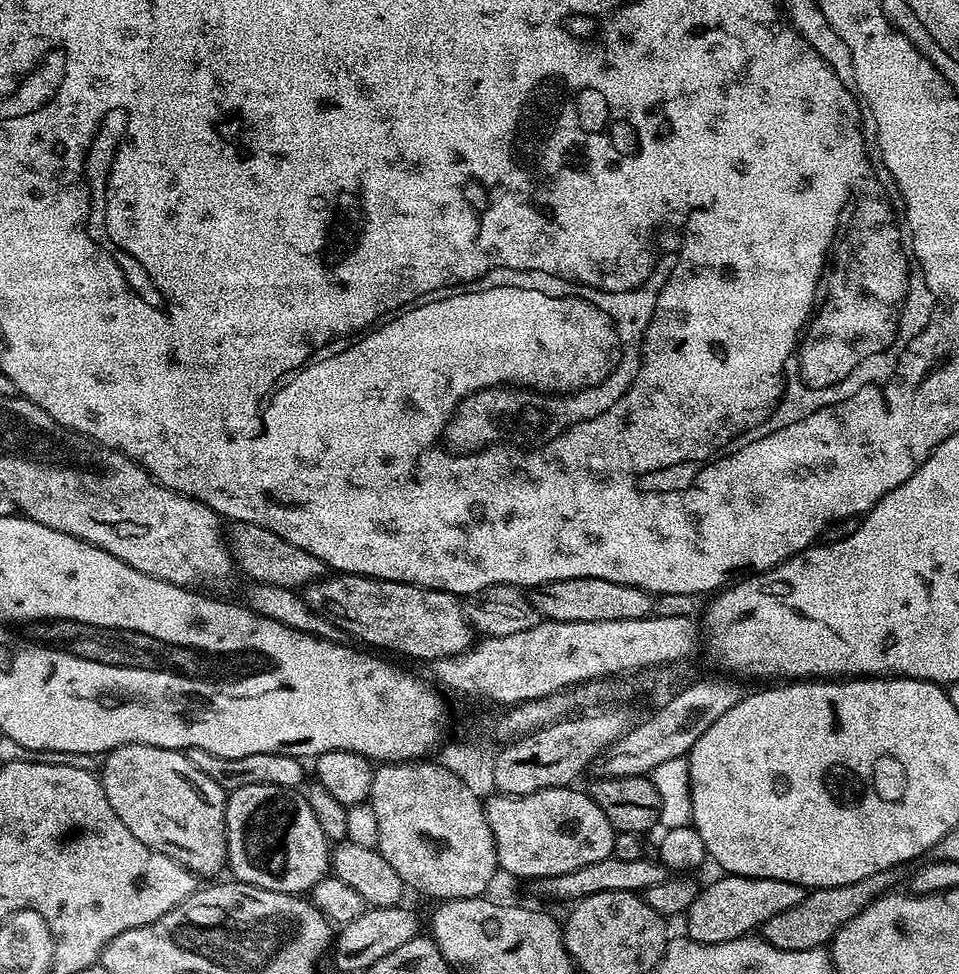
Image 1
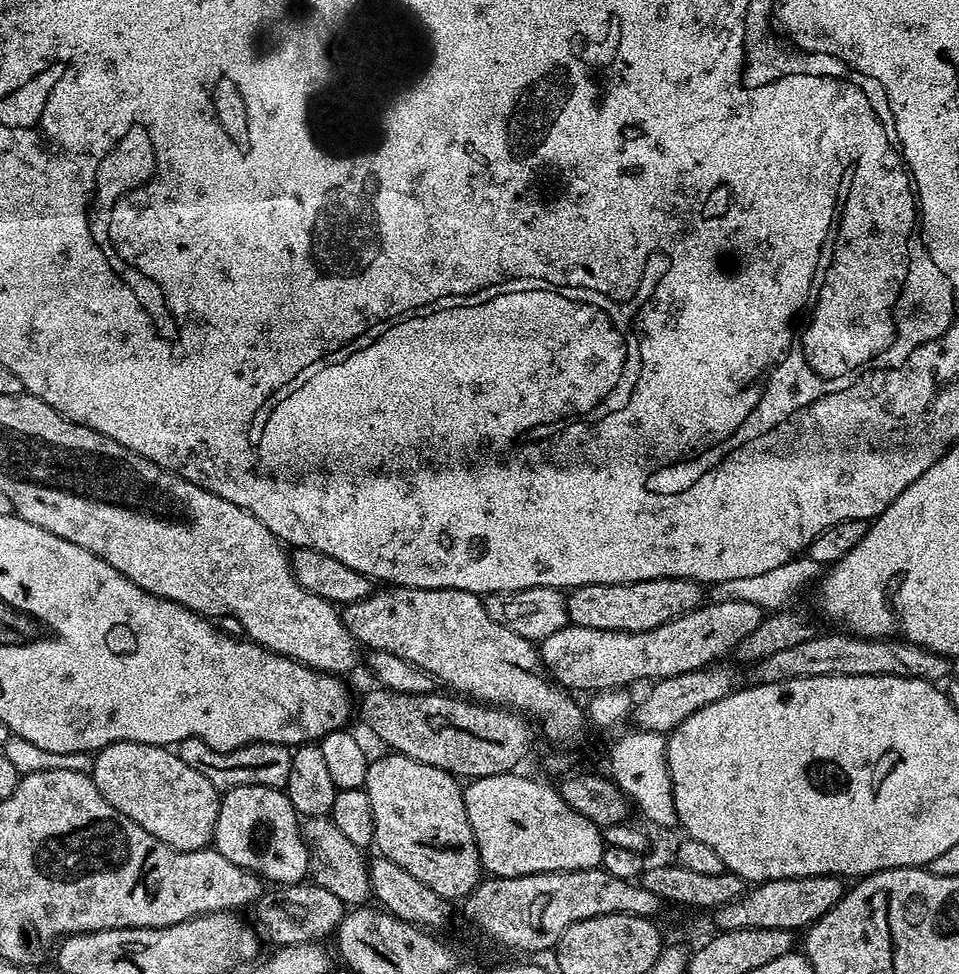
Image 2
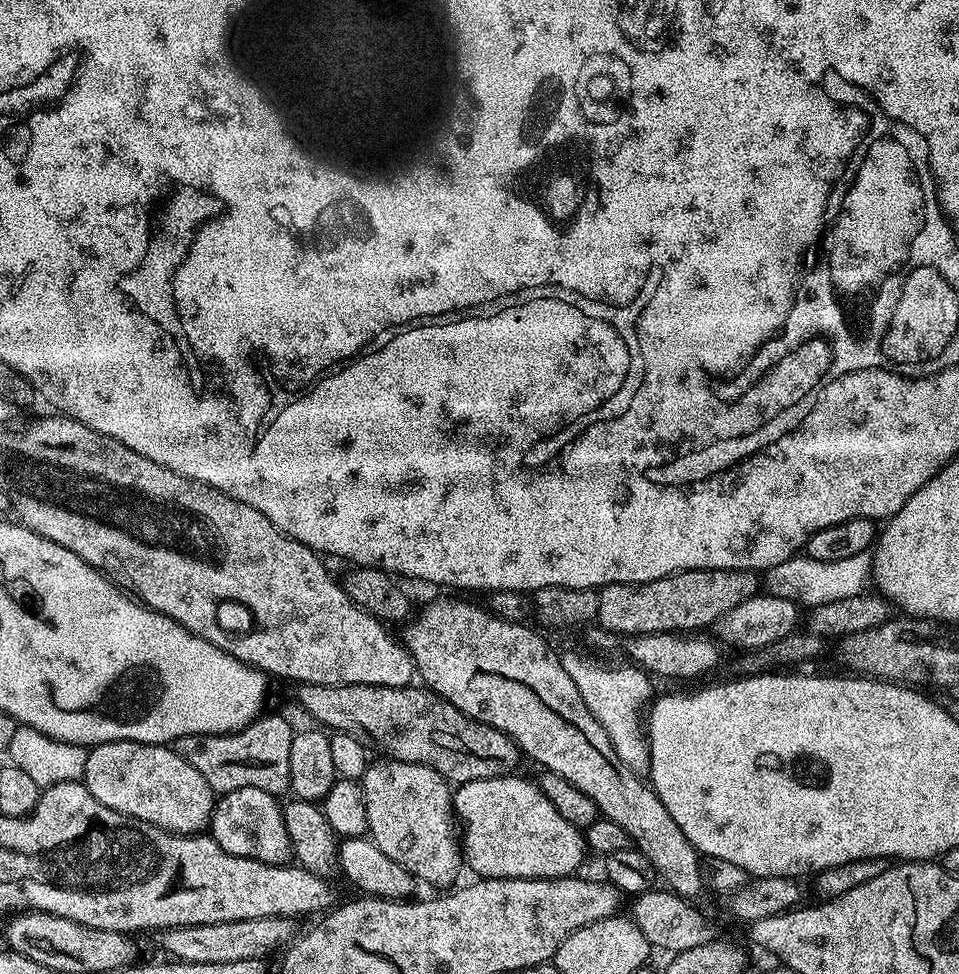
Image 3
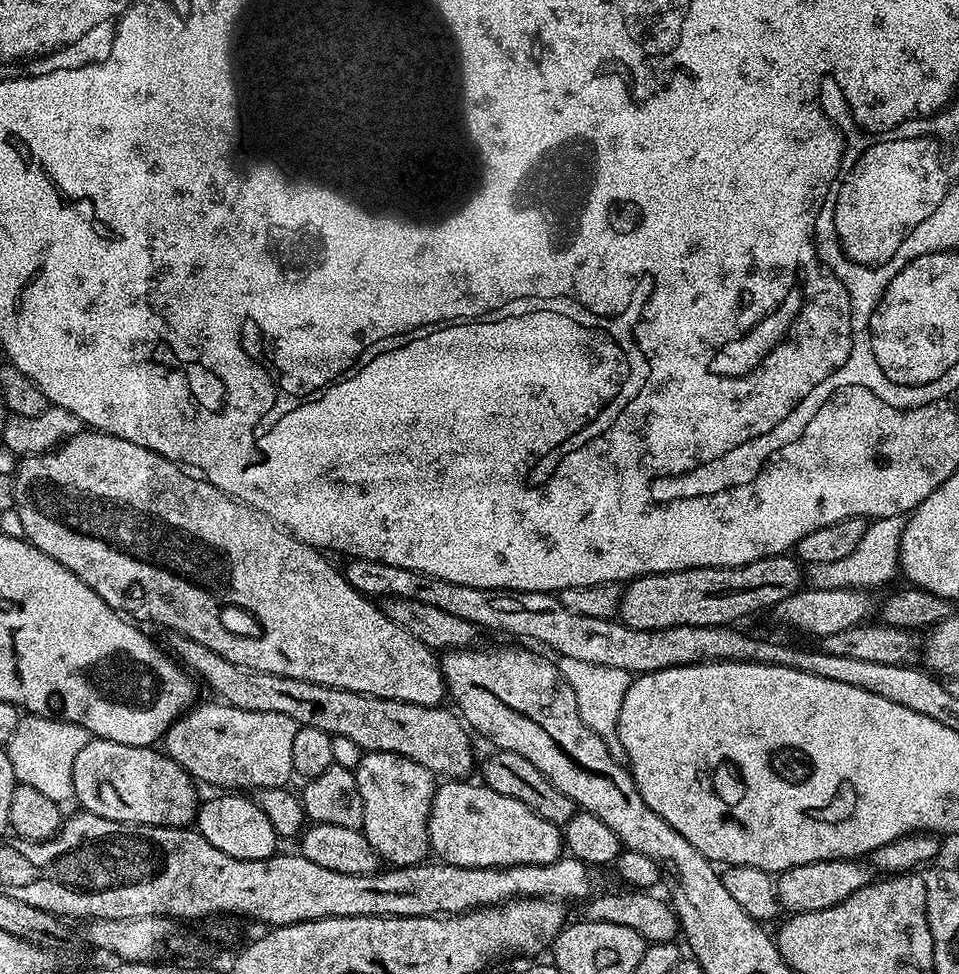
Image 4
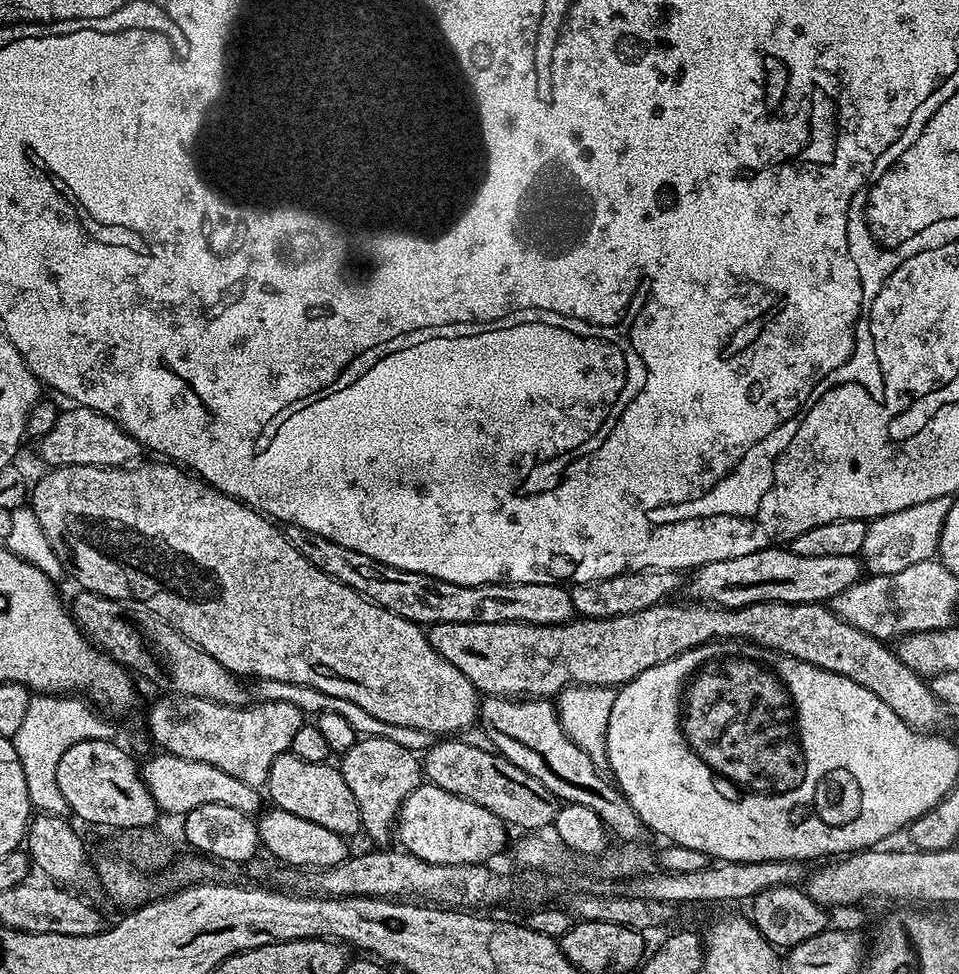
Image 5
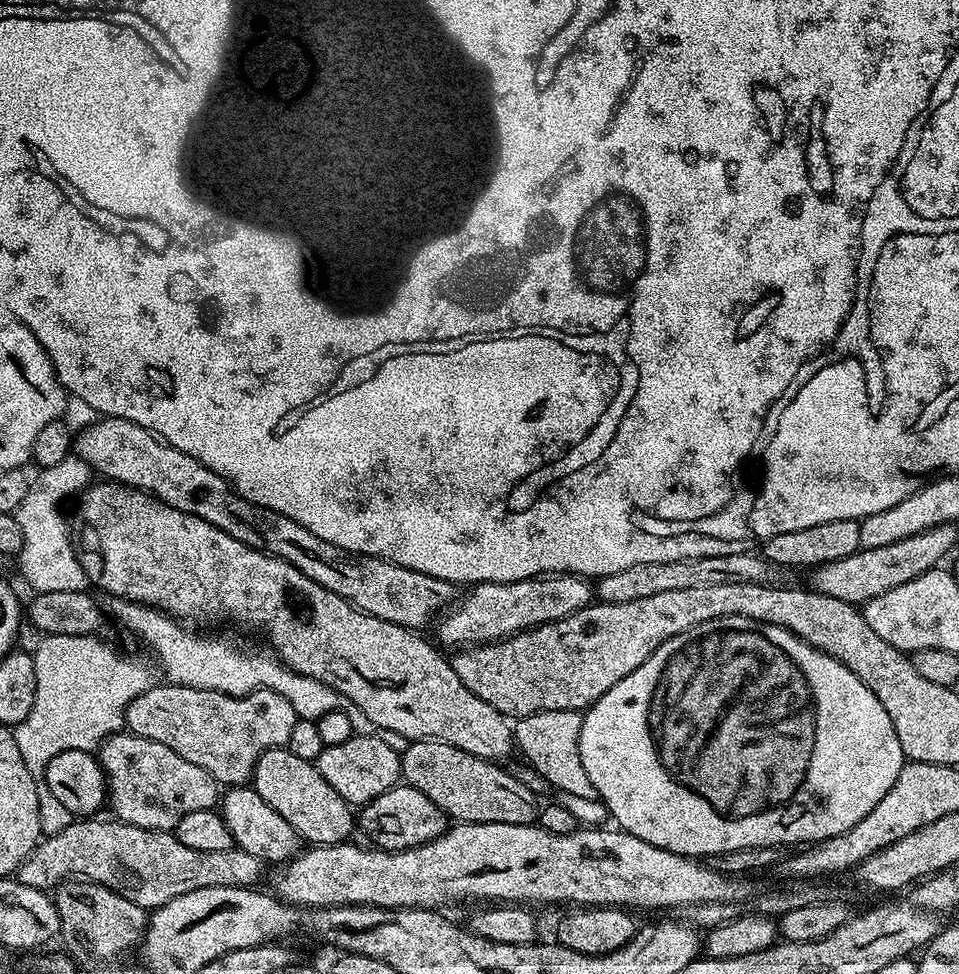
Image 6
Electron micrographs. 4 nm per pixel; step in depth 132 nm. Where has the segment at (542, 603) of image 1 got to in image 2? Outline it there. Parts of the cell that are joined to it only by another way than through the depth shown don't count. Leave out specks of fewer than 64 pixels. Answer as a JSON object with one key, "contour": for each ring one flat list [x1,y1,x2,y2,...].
{"contour":[[654,578,633,584,584,584,567,593,568,619,594,630,645,632,701,607,700,591,697,581,686,578]]}

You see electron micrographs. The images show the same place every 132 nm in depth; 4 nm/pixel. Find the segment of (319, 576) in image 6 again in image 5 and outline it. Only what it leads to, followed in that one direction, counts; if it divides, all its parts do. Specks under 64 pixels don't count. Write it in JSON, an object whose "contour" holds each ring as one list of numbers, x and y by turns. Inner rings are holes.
{"contour":[[69,407,61,411,58,422,54,422,50,434,39,437,40,456,52,468,62,466,102,466,103,468,123,468,141,459,142,445,133,436,126,434,110,418,89,408],[289,527,286,532,288,541,309,560,314,567,330,574,338,582,352,588,359,596,377,604,379,608,390,610,412,624,431,626,438,622,474,622,475,624,566,624,577,615,574,610,571,591,559,584,483,584,482,586,458,586,454,582,439,580,426,574,398,570,394,566,386,566,374,558,366,558,366,554,358,554,358,550,346,550,346,546,338,546,338,542,330,542,330,538,322,538,310,530]]}

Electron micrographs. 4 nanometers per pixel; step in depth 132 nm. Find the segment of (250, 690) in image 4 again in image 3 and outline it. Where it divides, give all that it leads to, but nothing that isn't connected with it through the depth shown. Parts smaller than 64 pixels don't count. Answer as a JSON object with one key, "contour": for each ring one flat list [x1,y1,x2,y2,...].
{"contour":[[301,684,295,690,301,706,317,720,313,720,317,725,332,732,359,730,384,751,381,753,393,760,430,766,430,770,442,774,452,786,507,776,517,771,516,763,522,760,520,749,505,732,472,720,423,686,378,688,375,684]]}

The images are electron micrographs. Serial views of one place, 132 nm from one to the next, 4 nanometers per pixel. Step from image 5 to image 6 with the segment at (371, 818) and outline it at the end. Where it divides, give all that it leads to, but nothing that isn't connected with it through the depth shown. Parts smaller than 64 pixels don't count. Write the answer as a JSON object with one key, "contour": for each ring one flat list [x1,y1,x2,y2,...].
{"contour":[[354,734,338,746,324,747,314,763,322,778,326,778,326,782,330,782,338,794,342,794,347,804,363,806,378,798,378,794,386,794,386,790,401,783,400,758,401,753,390,750,390,746,379,738]]}

